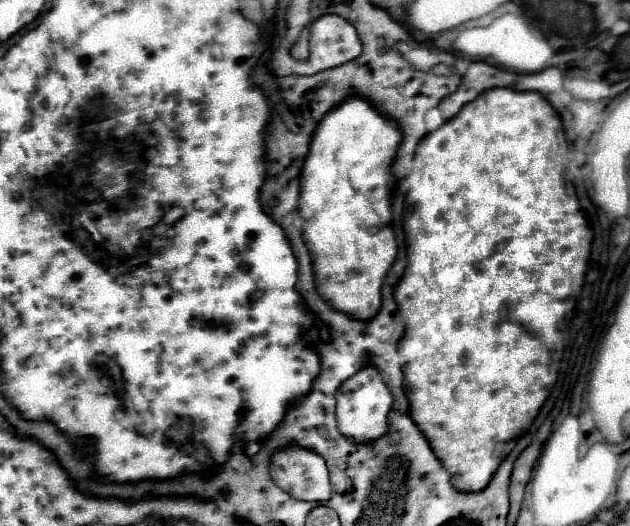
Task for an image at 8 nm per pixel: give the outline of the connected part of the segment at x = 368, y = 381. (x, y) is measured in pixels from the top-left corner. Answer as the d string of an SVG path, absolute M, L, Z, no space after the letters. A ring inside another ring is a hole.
M372 365L364 367L354 377L344 381L340 385L340 389L336 391L338 431L356 443L364 443L364 445L374 443L380 437L384 437L390 429L388 413L392 411L392 405L394 405L394 397L390 393L388 385L384 383L382 375L378 373L378 369Z

